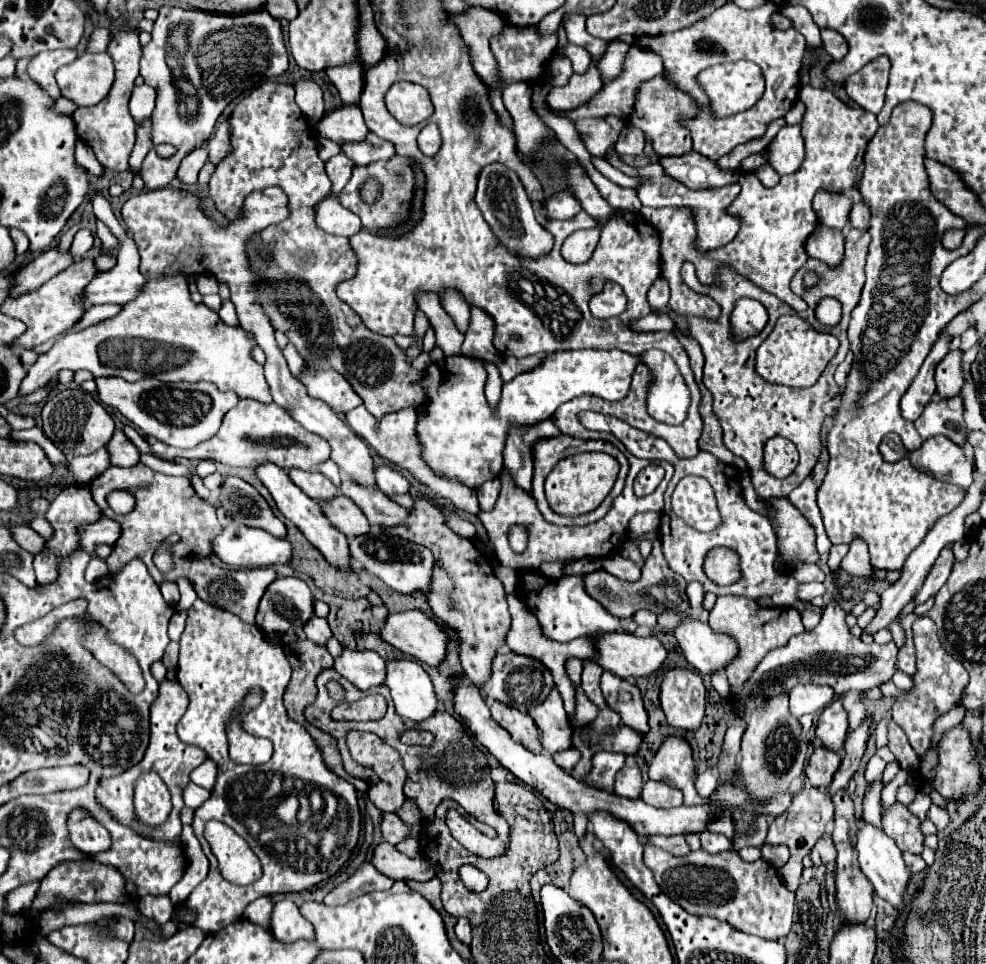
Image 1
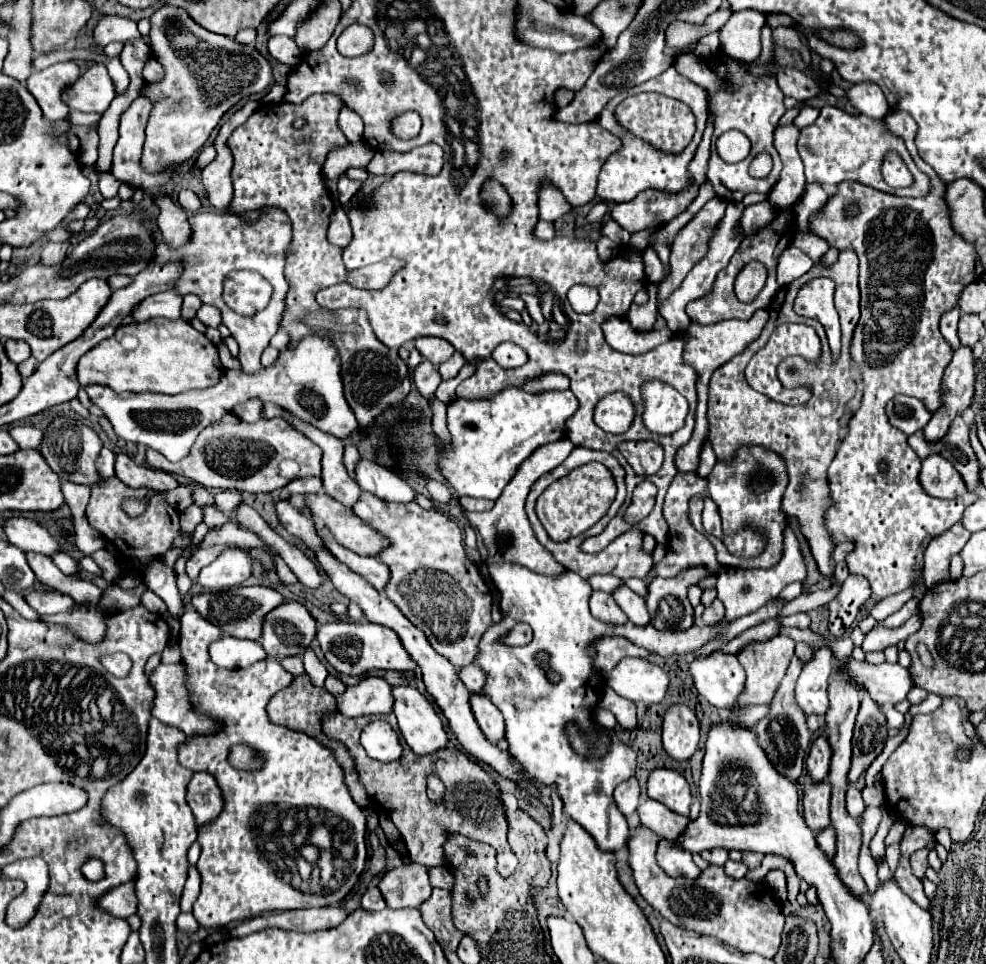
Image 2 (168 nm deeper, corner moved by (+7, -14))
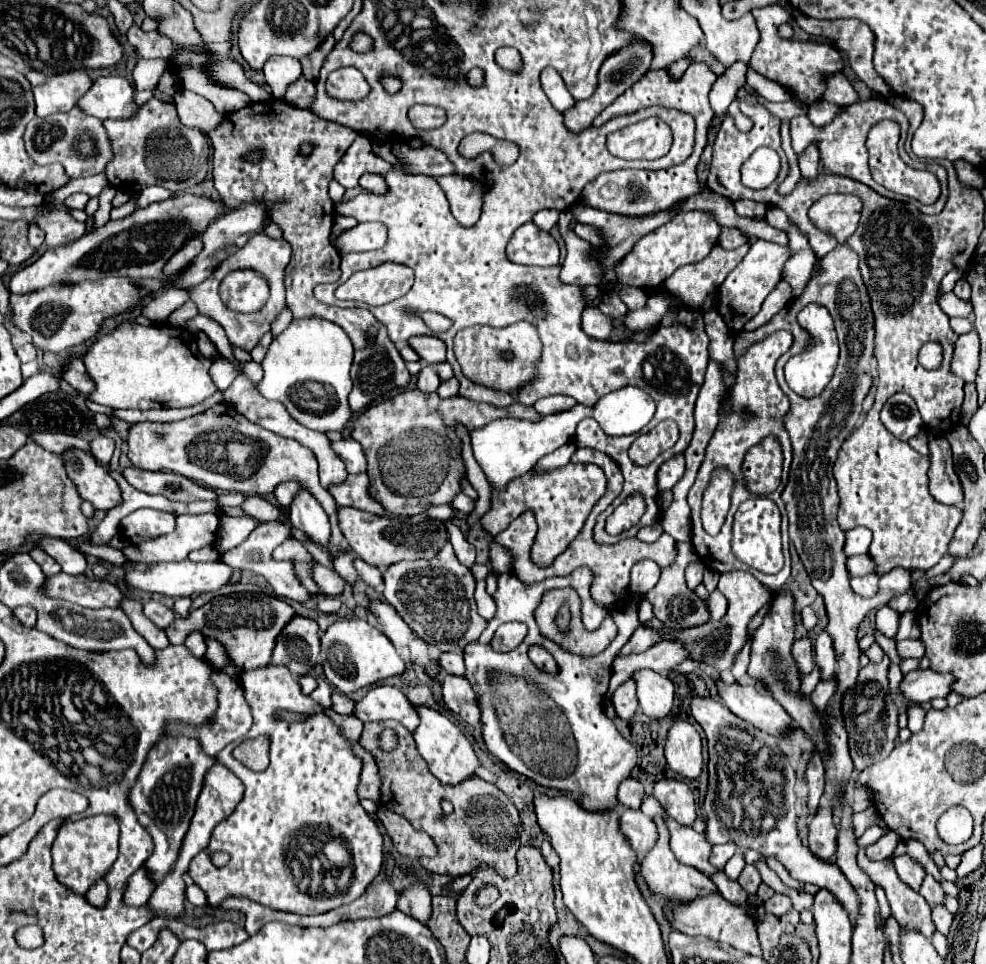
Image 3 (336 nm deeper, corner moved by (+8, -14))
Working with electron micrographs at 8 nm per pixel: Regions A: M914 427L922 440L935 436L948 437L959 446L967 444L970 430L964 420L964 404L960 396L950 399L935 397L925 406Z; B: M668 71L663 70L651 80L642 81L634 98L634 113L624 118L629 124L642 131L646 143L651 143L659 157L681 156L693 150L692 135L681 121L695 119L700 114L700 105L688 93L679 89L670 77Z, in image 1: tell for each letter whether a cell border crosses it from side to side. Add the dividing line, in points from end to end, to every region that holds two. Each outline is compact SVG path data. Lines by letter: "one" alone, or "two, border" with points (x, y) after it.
A: one
B: one

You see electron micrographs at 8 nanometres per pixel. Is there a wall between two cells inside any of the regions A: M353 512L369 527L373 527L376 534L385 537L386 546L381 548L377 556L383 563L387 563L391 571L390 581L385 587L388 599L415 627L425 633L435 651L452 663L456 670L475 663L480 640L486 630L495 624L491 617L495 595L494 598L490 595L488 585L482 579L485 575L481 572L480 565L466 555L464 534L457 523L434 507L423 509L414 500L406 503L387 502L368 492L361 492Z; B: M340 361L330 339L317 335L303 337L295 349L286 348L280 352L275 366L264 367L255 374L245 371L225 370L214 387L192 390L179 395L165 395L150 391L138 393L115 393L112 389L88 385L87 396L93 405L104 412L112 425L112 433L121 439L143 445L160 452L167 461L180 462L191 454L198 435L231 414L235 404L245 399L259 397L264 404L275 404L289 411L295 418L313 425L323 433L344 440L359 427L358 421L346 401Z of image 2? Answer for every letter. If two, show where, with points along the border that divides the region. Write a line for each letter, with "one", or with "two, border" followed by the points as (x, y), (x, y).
A: one
B: one

